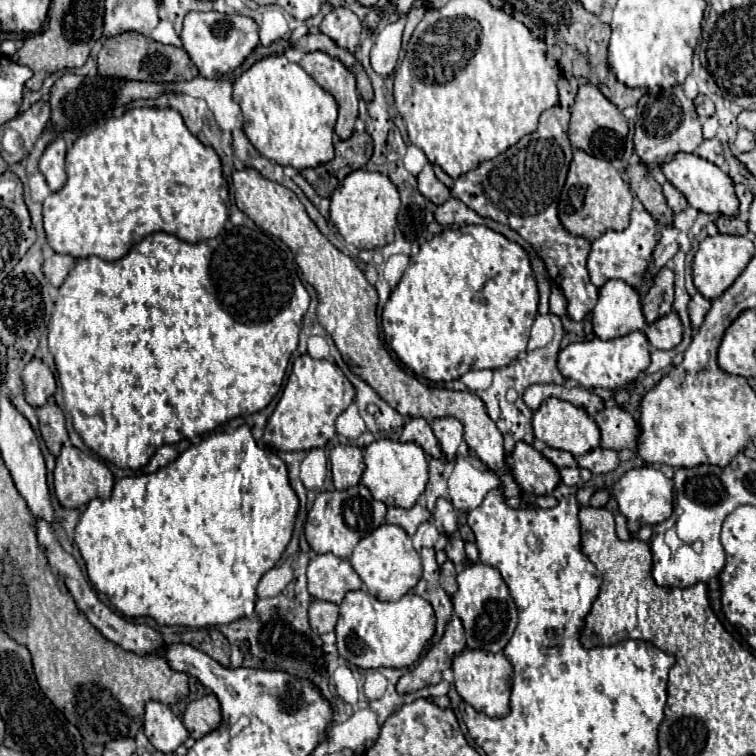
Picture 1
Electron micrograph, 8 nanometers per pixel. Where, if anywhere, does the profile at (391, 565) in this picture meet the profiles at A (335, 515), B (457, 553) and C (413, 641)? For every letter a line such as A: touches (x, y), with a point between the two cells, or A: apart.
A: touches (363, 538)
B: apart
C: touches (384, 600)

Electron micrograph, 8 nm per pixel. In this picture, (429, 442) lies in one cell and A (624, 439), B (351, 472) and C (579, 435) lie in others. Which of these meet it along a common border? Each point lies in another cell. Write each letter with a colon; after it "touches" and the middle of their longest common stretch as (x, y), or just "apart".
A: apart
B: apart
C: apart

